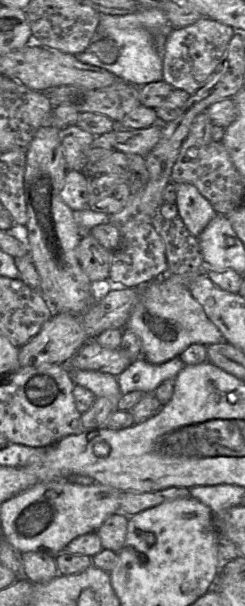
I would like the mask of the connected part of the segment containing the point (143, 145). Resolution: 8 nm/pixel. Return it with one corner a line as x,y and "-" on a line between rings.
161,122
143,129
114,129
114,150
125,154
138,154
145,157
158,143
162,135

